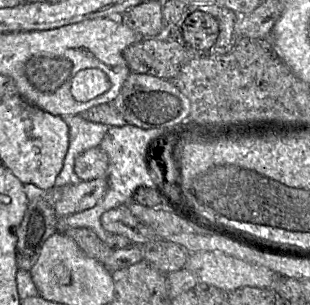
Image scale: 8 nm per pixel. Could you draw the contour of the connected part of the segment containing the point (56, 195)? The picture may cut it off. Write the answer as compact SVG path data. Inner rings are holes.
M106 177L89 181L78 180L63 186L53 186L42 190L32 184L25 189L32 195L41 195L54 208L58 217L84 211L96 205L108 188Z

